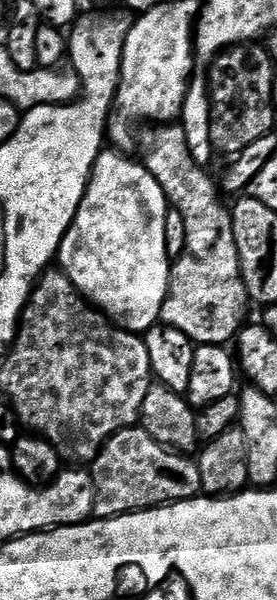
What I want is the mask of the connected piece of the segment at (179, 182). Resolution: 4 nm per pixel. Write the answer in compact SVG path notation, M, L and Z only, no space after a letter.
M151 125L141 131L140 150L141 146L144 153L150 154L146 158L146 166L144 162L145 173L160 184L172 209L184 216L186 233L184 252L173 259L170 268L161 325L180 328L180 332L198 346L233 343L247 321L248 299L240 272L240 252L232 232L231 207L222 203L219 183L210 179L211 171L192 156L183 126Z

